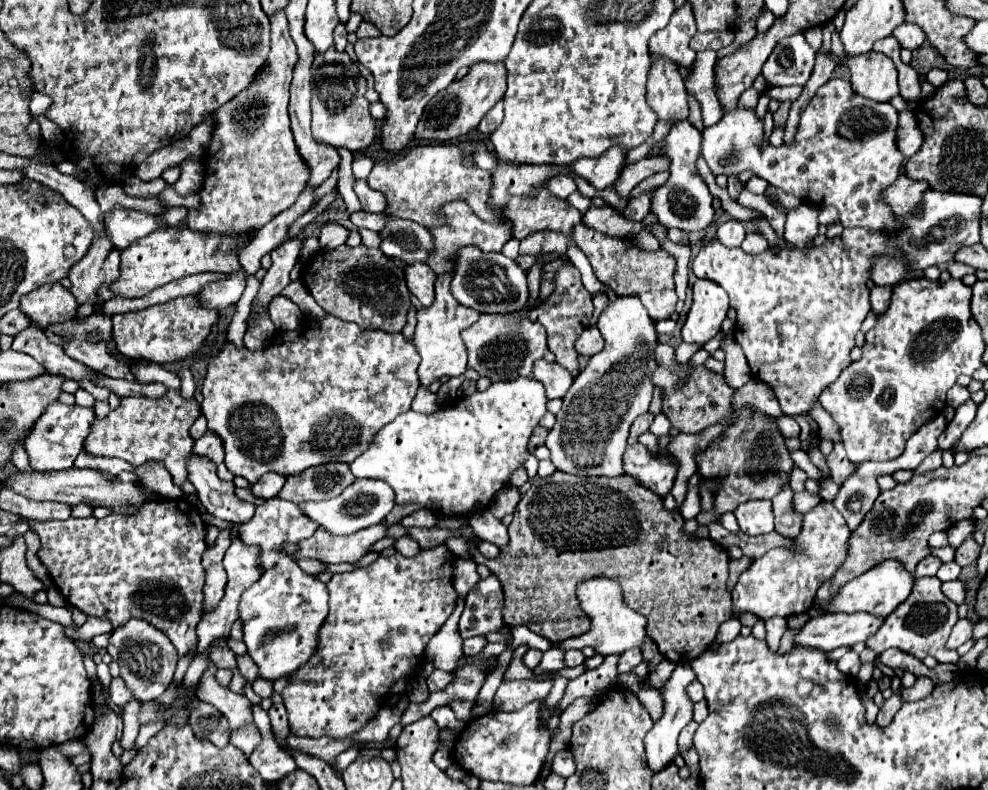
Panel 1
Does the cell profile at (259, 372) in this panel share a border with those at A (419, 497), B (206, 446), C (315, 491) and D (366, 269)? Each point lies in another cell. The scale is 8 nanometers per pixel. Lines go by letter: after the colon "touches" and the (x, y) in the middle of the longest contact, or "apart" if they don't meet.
A: touches (376, 432)
B: touches (222, 442)
C: touches (319, 464)
D: touches (363, 327)

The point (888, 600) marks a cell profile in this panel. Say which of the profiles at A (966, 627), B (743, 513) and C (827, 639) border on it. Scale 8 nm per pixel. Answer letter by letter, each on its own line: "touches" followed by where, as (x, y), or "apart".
A: apart
B: apart
C: touches (856, 611)

